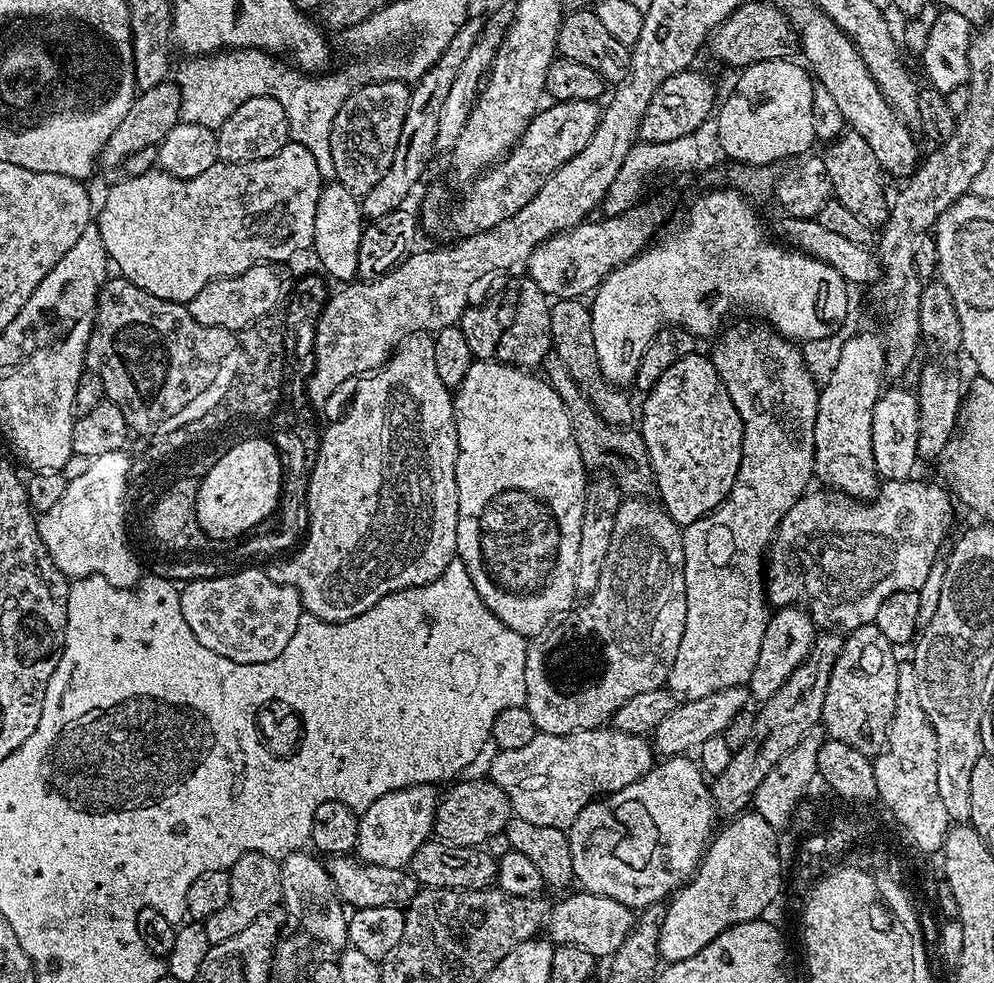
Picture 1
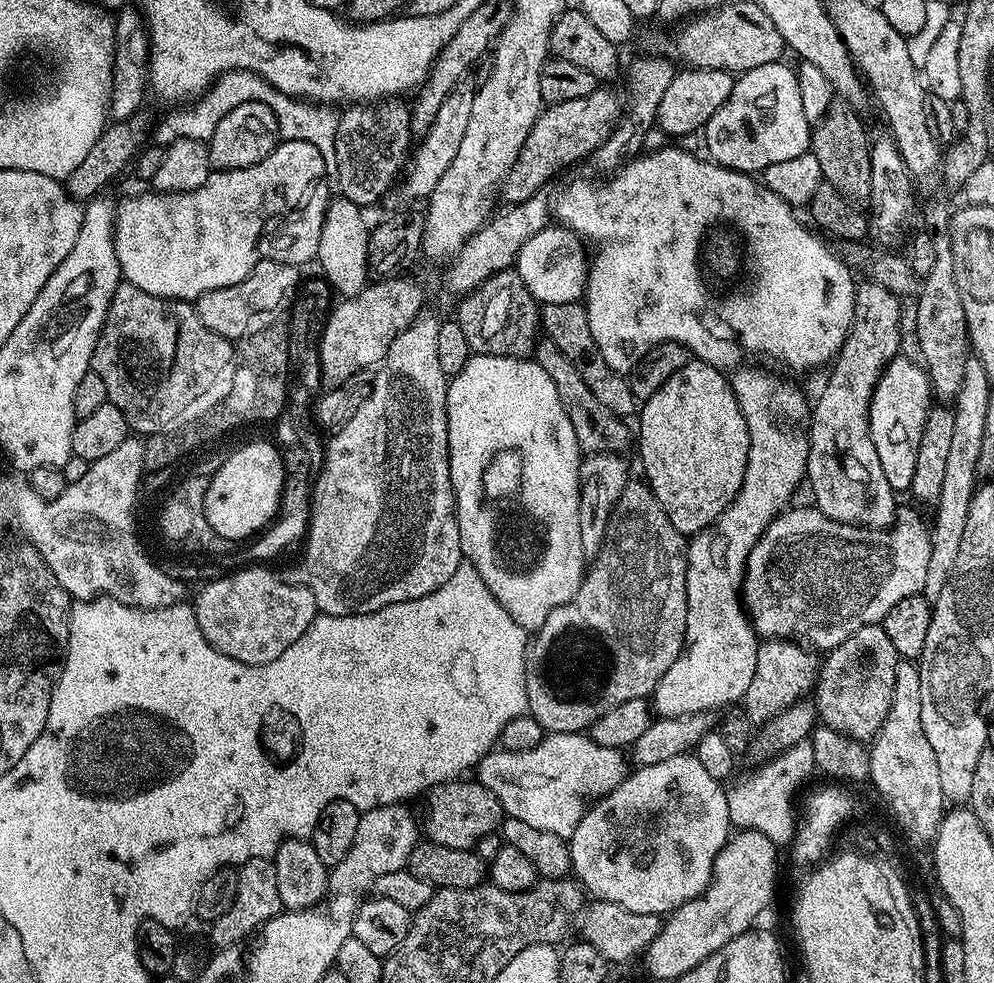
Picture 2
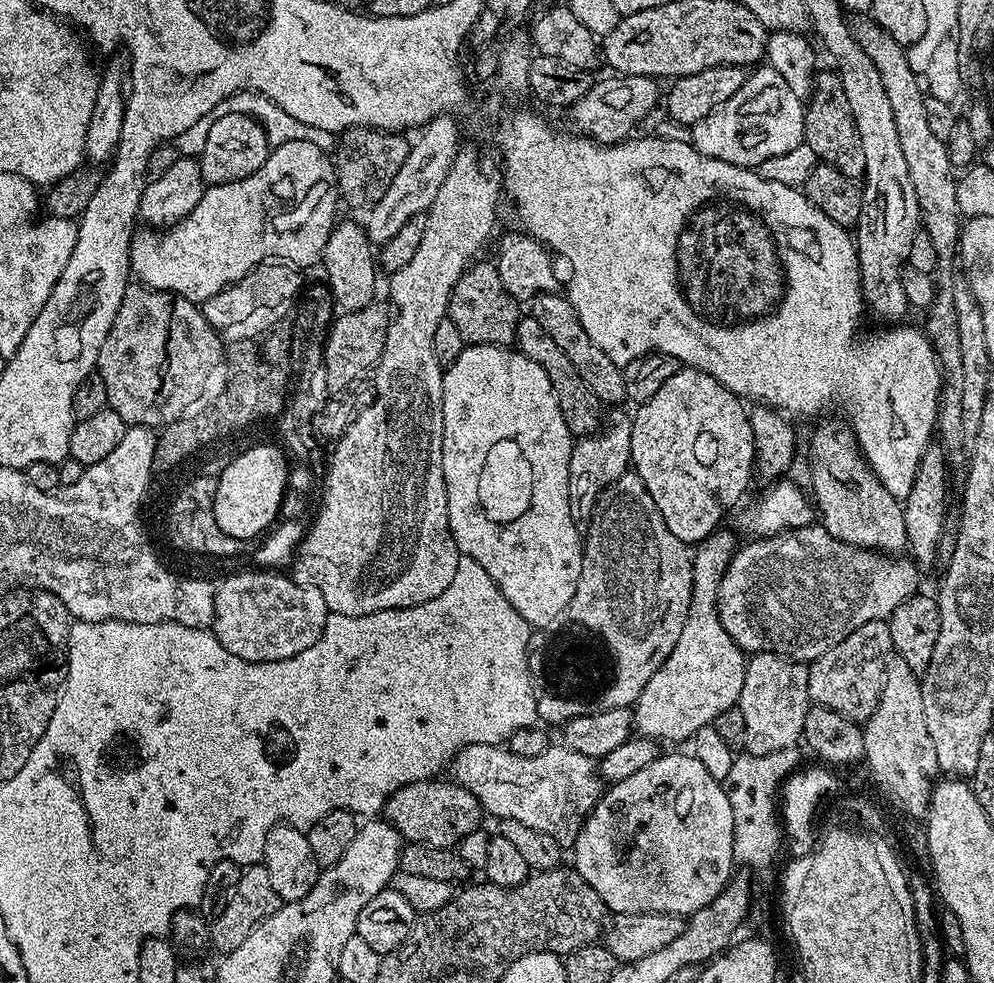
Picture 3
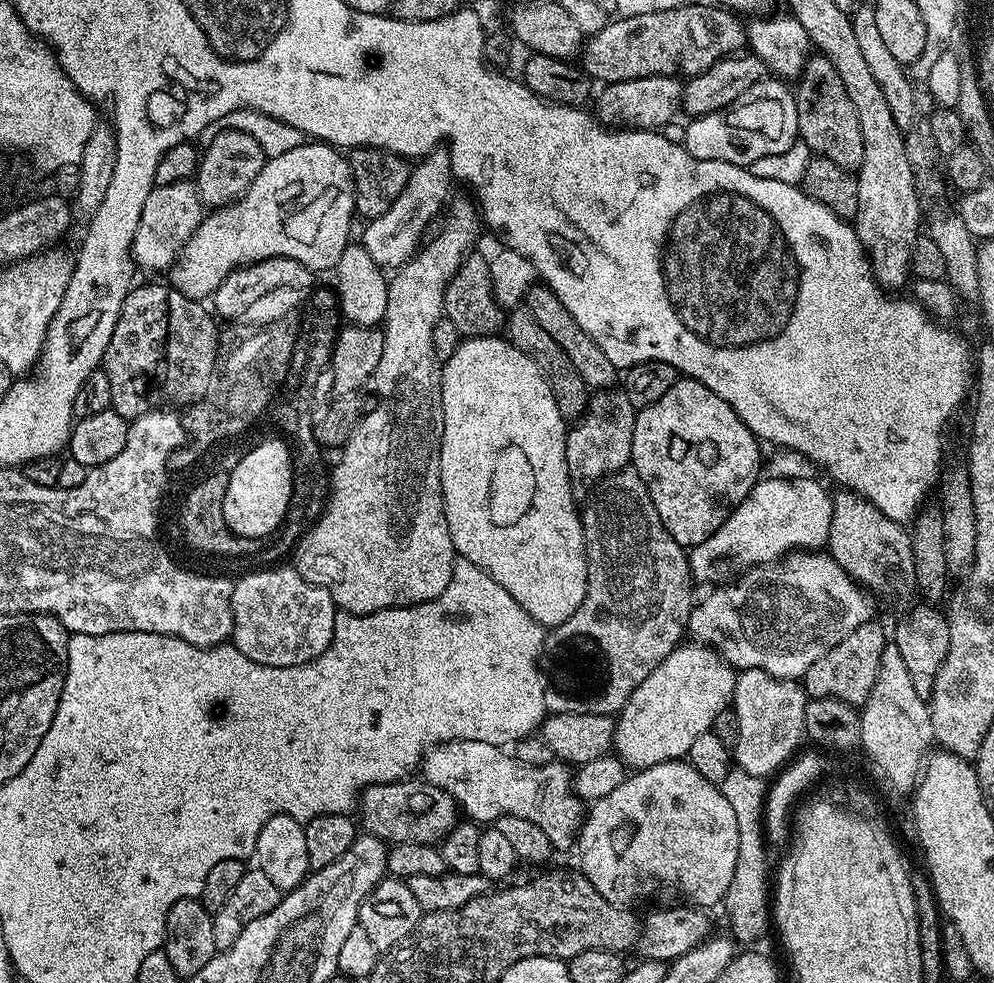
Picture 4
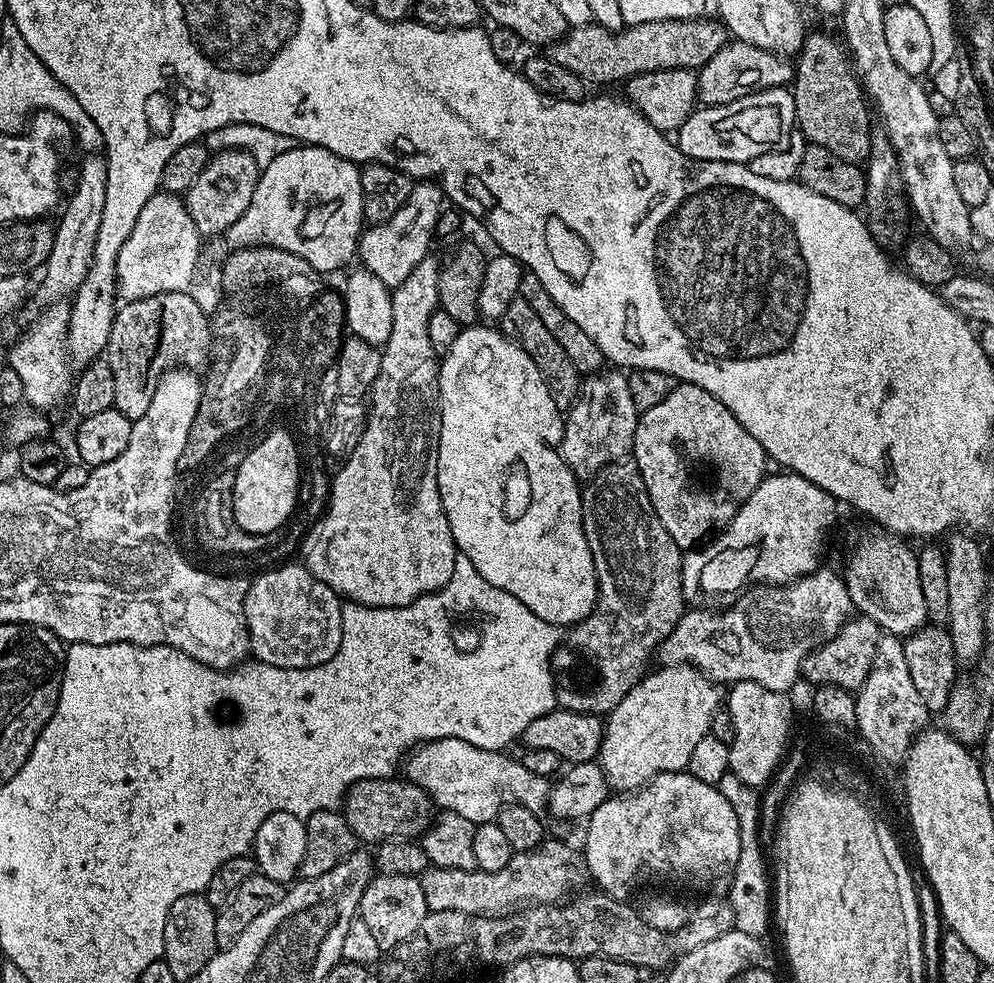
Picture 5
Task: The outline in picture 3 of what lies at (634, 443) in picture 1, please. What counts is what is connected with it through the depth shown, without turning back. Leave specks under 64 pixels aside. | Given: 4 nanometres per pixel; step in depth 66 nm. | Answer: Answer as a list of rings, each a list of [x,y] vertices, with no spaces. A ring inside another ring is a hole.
[[[530,314],[521,315],[514,344],[518,351],[530,358],[530,362],[538,362],[538,366],[546,370],[546,378],[550,378],[550,386],[558,398],[558,410],[562,410],[562,418],[566,418],[566,426],[573,437],[583,438],[601,431],[600,399],[590,390],[590,386],[586,386],[586,382],[582,382],[578,370],[574,370],[570,358],[566,358],[566,353],[555,344],[554,338],[550,338],[550,334],[546,334],[546,330],[542,330],[541,324]]]

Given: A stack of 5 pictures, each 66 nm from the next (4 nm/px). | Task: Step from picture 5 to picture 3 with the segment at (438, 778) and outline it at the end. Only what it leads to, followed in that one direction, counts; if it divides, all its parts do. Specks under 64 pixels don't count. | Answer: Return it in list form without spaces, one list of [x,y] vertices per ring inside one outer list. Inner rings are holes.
[[[471,744],[460,750],[450,765],[455,783],[461,784],[474,798],[478,798],[480,807],[489,817],[496,816],[500,820],[514,818],[514,822],[523,822],[526,826],[534,826],[534,830],[542,830],[542,834],[550,834],[554,842],[562,846],[573,843],[580,833],[580,827],[594,810],[602,795],[602,777],[595,759],[586,754],[578,754],[566,746],[551,746],[538,757],[519,757],[507,747],[495,744]]]

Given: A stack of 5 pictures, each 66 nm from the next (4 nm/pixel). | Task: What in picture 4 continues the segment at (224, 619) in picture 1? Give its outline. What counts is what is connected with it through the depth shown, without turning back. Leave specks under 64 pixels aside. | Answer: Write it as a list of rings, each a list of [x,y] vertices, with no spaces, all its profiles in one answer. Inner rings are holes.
[[[295,567],[280,568],[277,572],[249,571],[248,576],[237,579],[232,585],[231,643],[246,658],[266,666],[298,666],[318,658],[334,638],[334,622],[338,615],[336,604],[322,586],[301,578]]]

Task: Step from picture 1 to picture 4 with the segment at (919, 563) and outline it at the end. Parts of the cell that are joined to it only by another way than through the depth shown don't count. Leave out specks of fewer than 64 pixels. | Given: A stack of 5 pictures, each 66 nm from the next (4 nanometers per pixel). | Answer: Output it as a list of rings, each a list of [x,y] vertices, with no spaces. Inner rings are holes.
[[[812,550],[761,565],[761,568],[752,568],[745,576],[738,577],[736,584],[714,589],[701,604],[699,601],[693,607],[688,619],[691,639],[711,648],[733,669],[757,668],[776,680],[799,681],[822,654],[838,646],[846,634],[873,619],[869,593],[862,590],[827,551]]]

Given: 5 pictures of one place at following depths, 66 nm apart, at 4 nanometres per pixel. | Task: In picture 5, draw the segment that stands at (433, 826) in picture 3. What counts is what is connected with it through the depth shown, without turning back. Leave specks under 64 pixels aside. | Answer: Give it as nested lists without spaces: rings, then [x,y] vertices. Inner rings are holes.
[[[404,778],[396,779],[360,780],[349,786],[344,796],[342,811],[350,830],[354,830],[357,841],[410,840],[423,836],[425,830],[432,825],[432,799],[417,784],[409,784]]]

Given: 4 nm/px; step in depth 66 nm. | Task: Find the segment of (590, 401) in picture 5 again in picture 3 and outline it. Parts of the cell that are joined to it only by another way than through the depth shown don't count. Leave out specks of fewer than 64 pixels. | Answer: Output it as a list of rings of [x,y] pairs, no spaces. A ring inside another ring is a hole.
[[[612,410],[606,416],[606,423],[599,432],[593,432],[591,436],[577,439],[572,446],[570,454],[570,474],[568,475],[568,497],[570,498],[570,518],[574,518],[577,526],[587,526],[592,521],[592,511],[596,509],[596,497],[604,491],[608,485],[622,478],[622,474],[629,471],[632,463],[632,451],[630,450],[630,434],[632,433],[632,416],[624,410]]]

